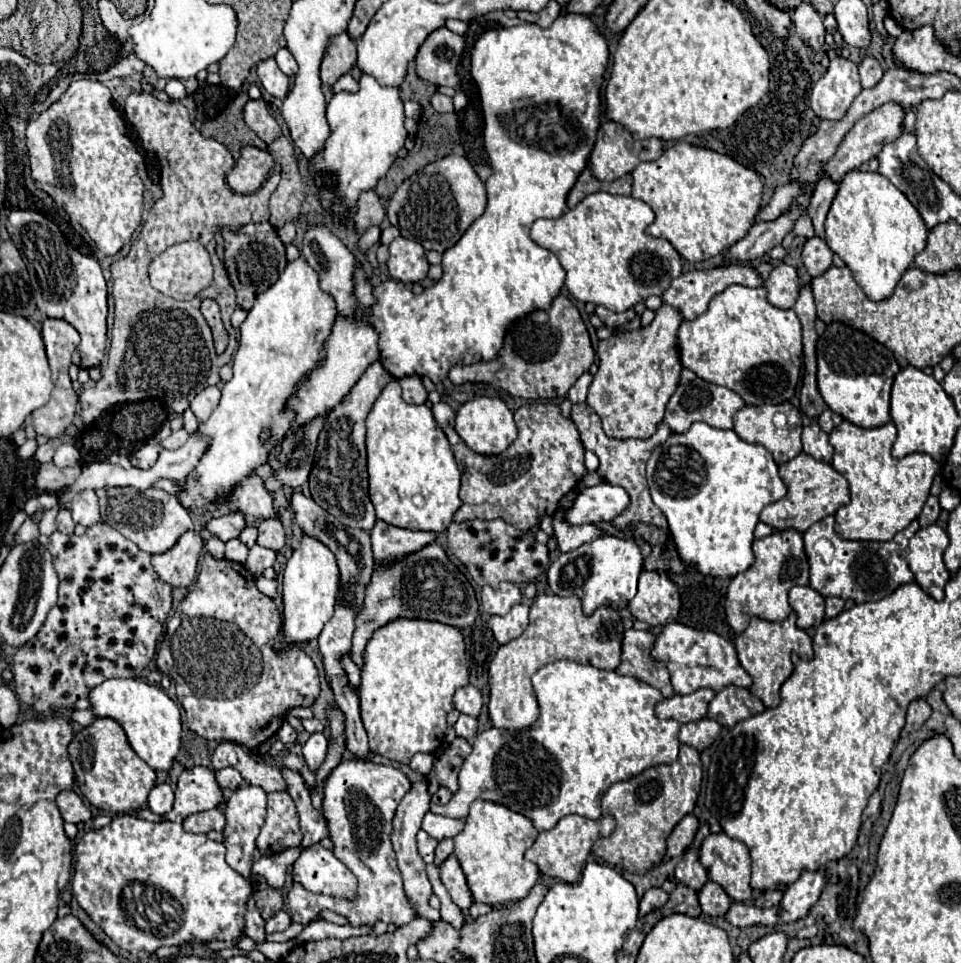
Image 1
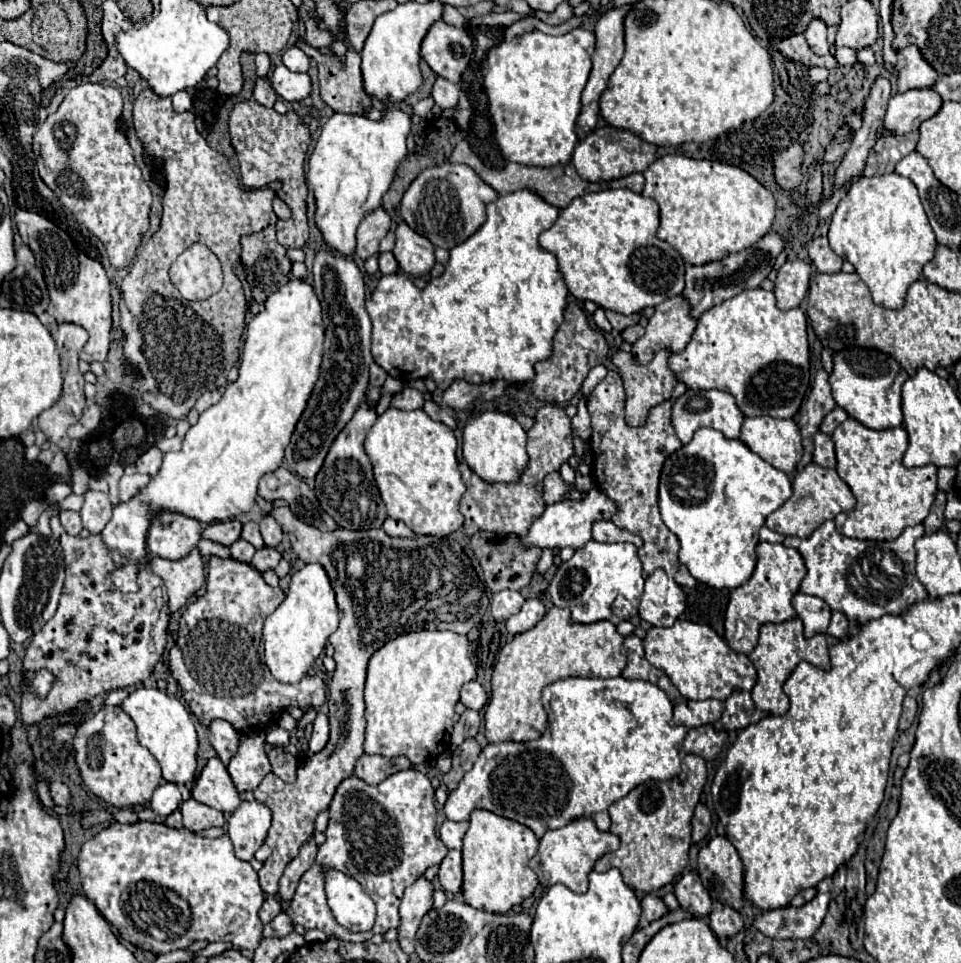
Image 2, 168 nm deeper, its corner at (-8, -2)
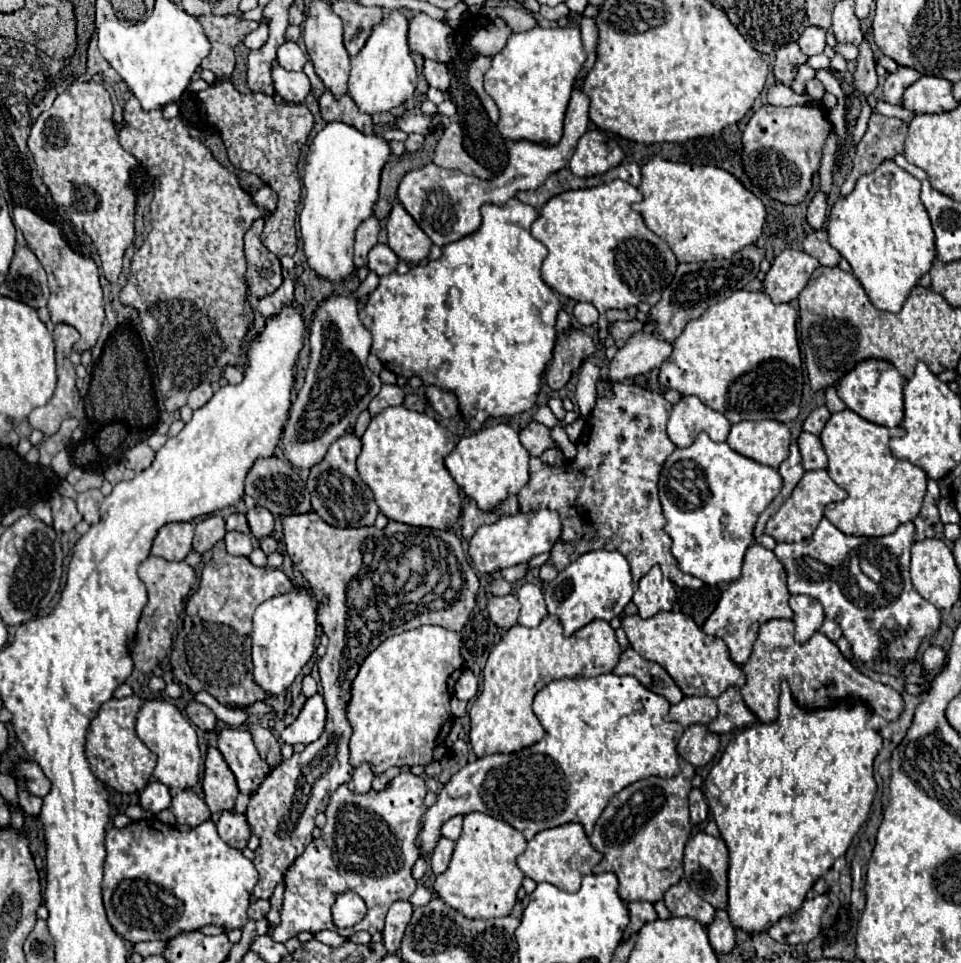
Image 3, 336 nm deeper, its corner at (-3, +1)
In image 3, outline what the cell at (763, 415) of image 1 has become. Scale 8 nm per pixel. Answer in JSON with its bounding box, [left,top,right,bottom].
[726,420,792,470]

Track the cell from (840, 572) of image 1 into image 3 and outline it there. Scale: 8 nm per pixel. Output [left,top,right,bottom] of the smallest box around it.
[774,518,940,662]

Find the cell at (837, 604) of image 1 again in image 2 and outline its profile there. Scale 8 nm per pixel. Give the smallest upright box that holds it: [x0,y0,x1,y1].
[827,611,849,639]

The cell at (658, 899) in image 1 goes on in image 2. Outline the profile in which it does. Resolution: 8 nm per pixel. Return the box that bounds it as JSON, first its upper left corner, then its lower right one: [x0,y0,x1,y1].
[641,893,667,923]

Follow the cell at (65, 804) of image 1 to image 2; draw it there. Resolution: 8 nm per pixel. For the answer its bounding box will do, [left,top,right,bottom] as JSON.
[49,781,69,807]

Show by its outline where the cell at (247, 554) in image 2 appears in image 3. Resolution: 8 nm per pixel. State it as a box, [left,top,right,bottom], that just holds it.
[224,532,252,556]

